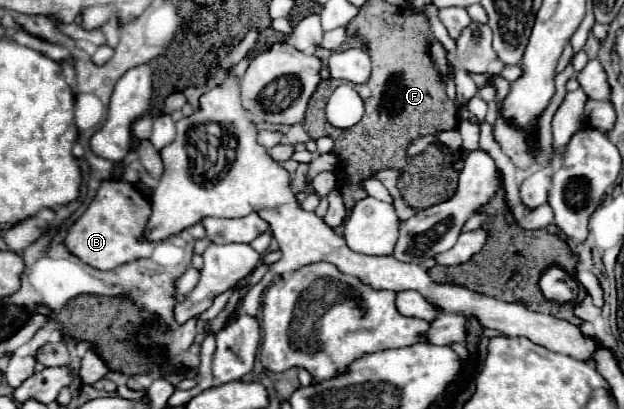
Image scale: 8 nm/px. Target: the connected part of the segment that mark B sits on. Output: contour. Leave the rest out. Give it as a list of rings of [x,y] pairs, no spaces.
[[[114,179],[102,181],[98,195],[92,199],[86,213],[70,227],[64,243],[70,253],[74,253],[84,263],[100,271],[110,271],[122,263],[140,257],[150,257],[156,247],[156,241],[144,241],[148,213],[150,213],[148,197],[138,193],[134,185]]]

